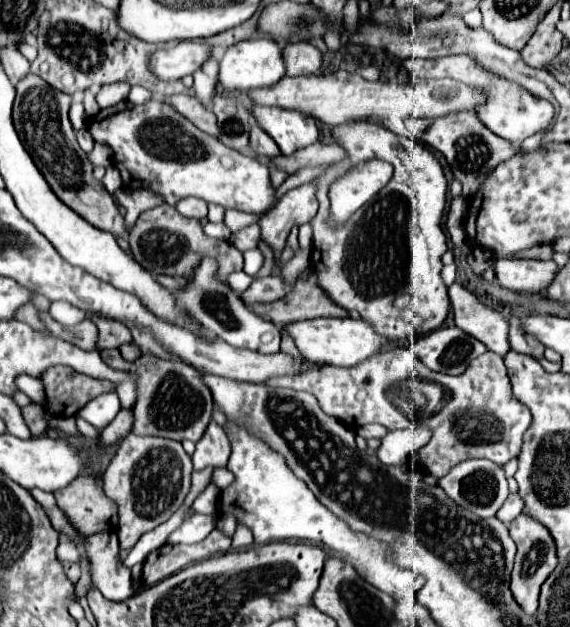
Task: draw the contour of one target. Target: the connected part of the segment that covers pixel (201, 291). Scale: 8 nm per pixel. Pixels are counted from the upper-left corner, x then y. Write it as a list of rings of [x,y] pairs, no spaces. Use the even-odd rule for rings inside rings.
[[[205,257],[201,265],[195,269],[195,277],[185,285],[185,289],[177,295],[177,305],[185,309],[205,331],[221,337],[233,347],[247,347],[259,353],[277,353],[281,347],[281,331],[277,325],[269,323],[267,319],[261,319],[257,313],[253,313],[249,307],[243,305],[239,295],[227,285],[215,279],[217,263],[211,257]]]

